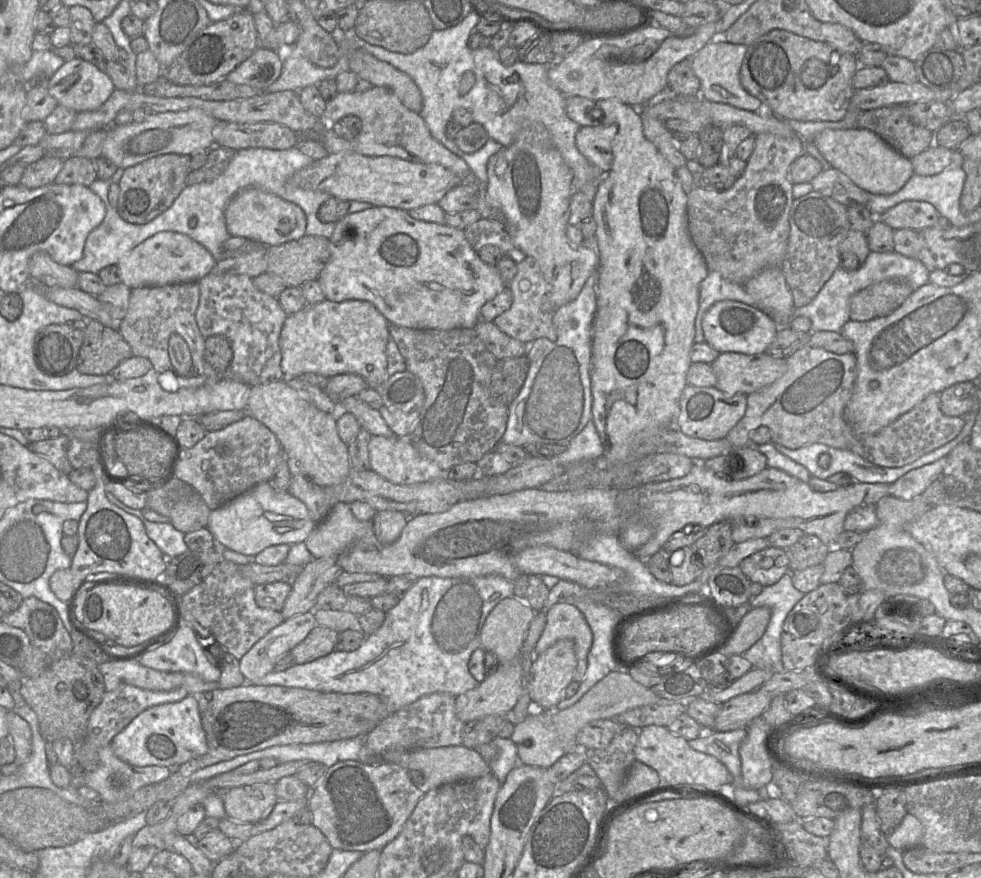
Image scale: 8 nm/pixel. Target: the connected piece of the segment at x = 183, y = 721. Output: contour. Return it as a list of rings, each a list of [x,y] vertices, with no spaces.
[[[189,694],[180,701],[152,706],[144,710],[113,738],[110,746],[119,759],[138,767],[179,766],[190,759],[206,754],[208,745],[197,696]]]

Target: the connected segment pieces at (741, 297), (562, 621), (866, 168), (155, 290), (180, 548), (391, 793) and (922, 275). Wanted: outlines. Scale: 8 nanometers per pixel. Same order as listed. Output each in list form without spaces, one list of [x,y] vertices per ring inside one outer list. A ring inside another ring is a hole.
[[[709,271],[700,284],[699,309],[695,320],[695,342],[705,342],[702,320],[711,306],[719,301],[734,300],[750,306],[756,306],[756,300],[751,297],[742,285],[722,277],[719,272]]]
[[[568,602],[556,603],[547,610],[547,622],[536,644],[534,656],[543,653],[561,639],[570,639],[574,642],[577,657],[574,680],[581,683],[587,671],[593,634],[583,613]]]
[[[825,129],[811,141],[827,164],[849,177],[869,194],[891,195],[898,192],[913,176],[911,160],[901,155],[880,136],[864,129]]]
[[[198,282],[131,289],[128,311],[119,326],[132,355],[149,359],[159,374],[172,371],[180,388],[213,384],[220,379],[220,374],[205,360],[205,338],[195,318],[199,298]]]
[[[106,492],[106,496],[112,504],[127,513],[135,515],[143,522],[148,536],[160,548],[166,558],[174,558],[189,549],[184,540],[185,533],[177,530],[173,524],[150,521],[145,518],[142,510],[137,510],[125,505],[111,492]]]
[[[344,760],[330,766],[311,788],[308,807],[312,813],[312,824],[324,834],[332,848],[368,852],[381,850],[398,836],[424,794],[412,783],[409,770],[397,764]]]
[[[871,251],[864,264],[857,270],[848,271],[841,266],[838,267],[812,302],[803,307],[795,307],[794,316],[809,318],[811,332],[841,332],[844,324],[850,320],[850,299],[858,291],[886,280],[904,281],[917,289],[929,283],[929,274],[930,270],[917,259],[903,256],[895,251],[888,253]]]

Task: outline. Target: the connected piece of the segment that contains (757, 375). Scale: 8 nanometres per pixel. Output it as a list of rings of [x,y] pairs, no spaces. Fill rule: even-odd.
[[[724,352],[711,365],[717,378],[715,387],[729,395],[749,395],[759,391],[787,370],[786,359],[773,357],[767,352],[754,355]]]

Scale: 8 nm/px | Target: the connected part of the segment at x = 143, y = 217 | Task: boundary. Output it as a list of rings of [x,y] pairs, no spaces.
[[[162,154],[124,169],[118,183],[117,213],[133,224],[147,224],[166,211],[186,186],[186,177],[191,170],[187,155]]]

